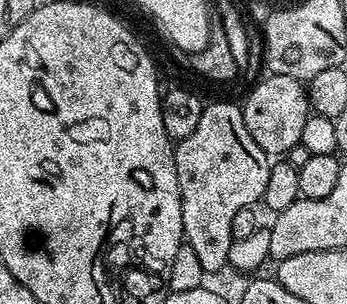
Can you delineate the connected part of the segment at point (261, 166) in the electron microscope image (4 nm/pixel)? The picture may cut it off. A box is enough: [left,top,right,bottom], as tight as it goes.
[175,103,272,273]

